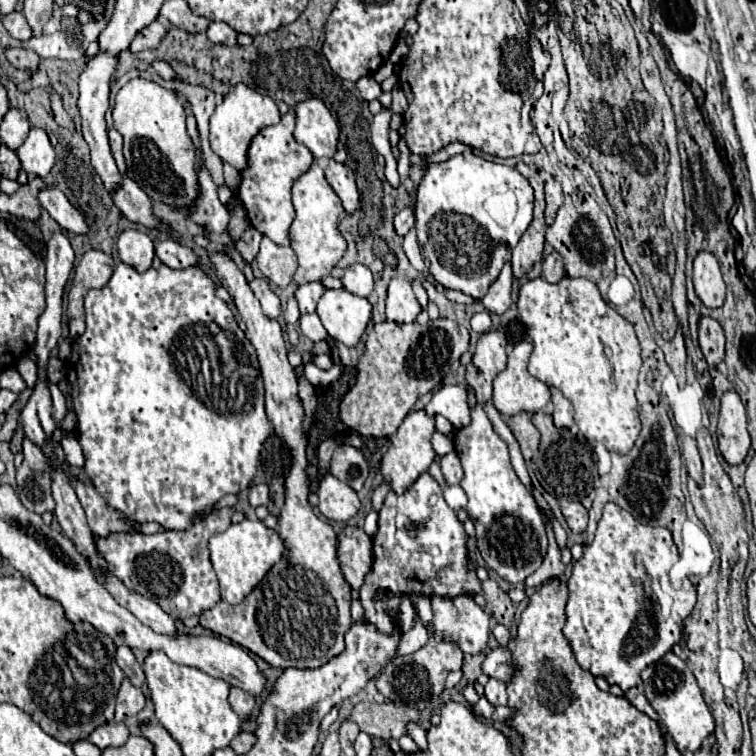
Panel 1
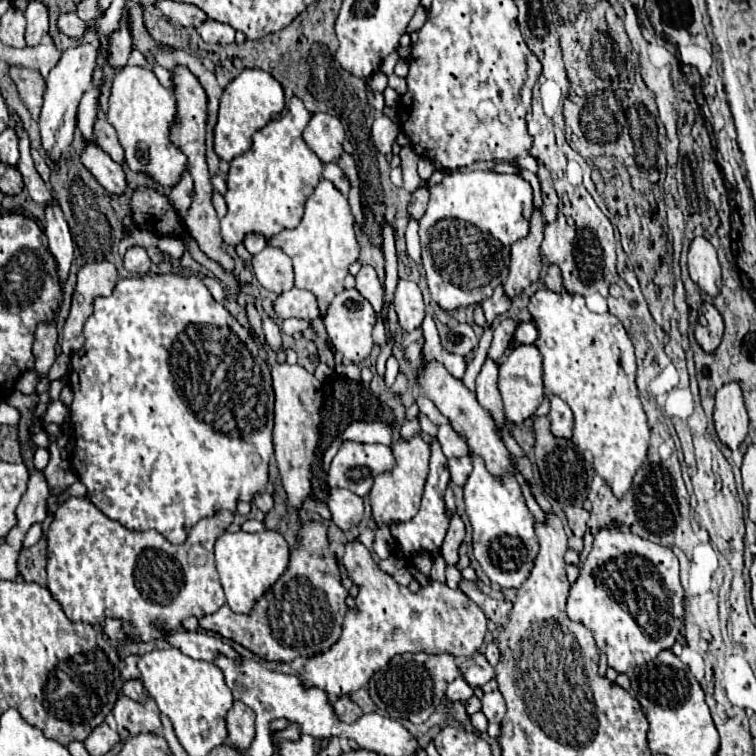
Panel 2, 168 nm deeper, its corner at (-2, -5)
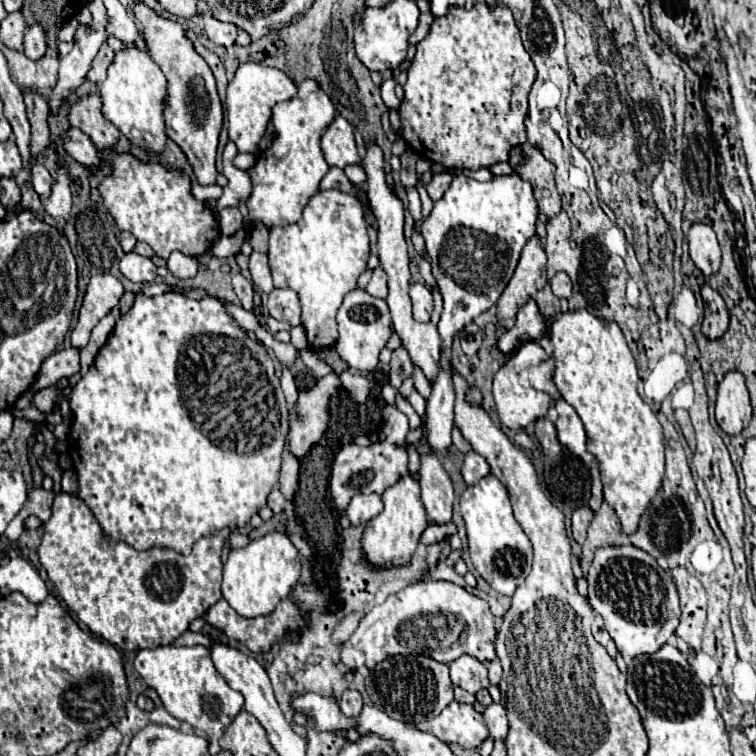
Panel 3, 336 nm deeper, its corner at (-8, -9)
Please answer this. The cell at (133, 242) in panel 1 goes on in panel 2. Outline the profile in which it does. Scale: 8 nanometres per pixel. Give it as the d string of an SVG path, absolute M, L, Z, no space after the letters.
M132 246L126 250L124 254L124 268L130 272L130 274L138 274L138 276L144 276L148 270L150 270L152 262L146 254L144 248L140 246Z

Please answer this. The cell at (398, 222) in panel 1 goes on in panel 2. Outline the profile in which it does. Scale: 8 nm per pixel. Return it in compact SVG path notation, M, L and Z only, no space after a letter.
M420 186L414 194L412 194L412 200L410 200L410 206L408 206L408 214L414 216L416 220L422 218L424 210L426 210L426 204L428 204L428 198L430 198L430 186Z

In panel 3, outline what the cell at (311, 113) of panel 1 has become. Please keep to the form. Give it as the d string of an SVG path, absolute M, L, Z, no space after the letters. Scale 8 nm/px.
M336 116L334 122L324 130L320 146L322 146L324 158L330 166L344 168L348 164L360 162L358 150L356 150L356 144L354 144L352 126L342 116Z

